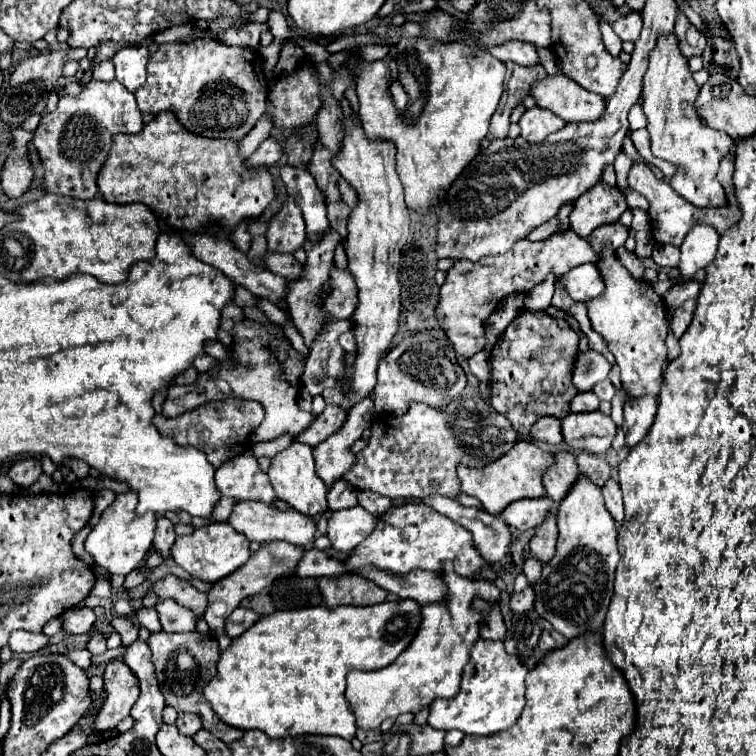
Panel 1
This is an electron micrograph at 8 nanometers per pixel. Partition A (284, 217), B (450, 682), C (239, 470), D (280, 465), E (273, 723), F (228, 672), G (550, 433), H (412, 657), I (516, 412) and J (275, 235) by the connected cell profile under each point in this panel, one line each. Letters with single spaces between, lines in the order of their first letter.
A J
B H
C
D
E F
G
I

